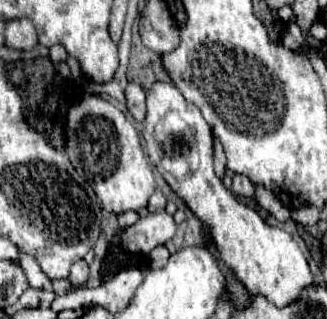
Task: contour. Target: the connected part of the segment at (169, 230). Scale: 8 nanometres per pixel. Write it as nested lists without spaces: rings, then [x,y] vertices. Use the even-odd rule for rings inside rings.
[[[166,211],[148,213],[132,227],[126,227],[122,233],[122,247],[130,253],[150,253],[154,247],[164,245],[176,233],[174,217]]]

